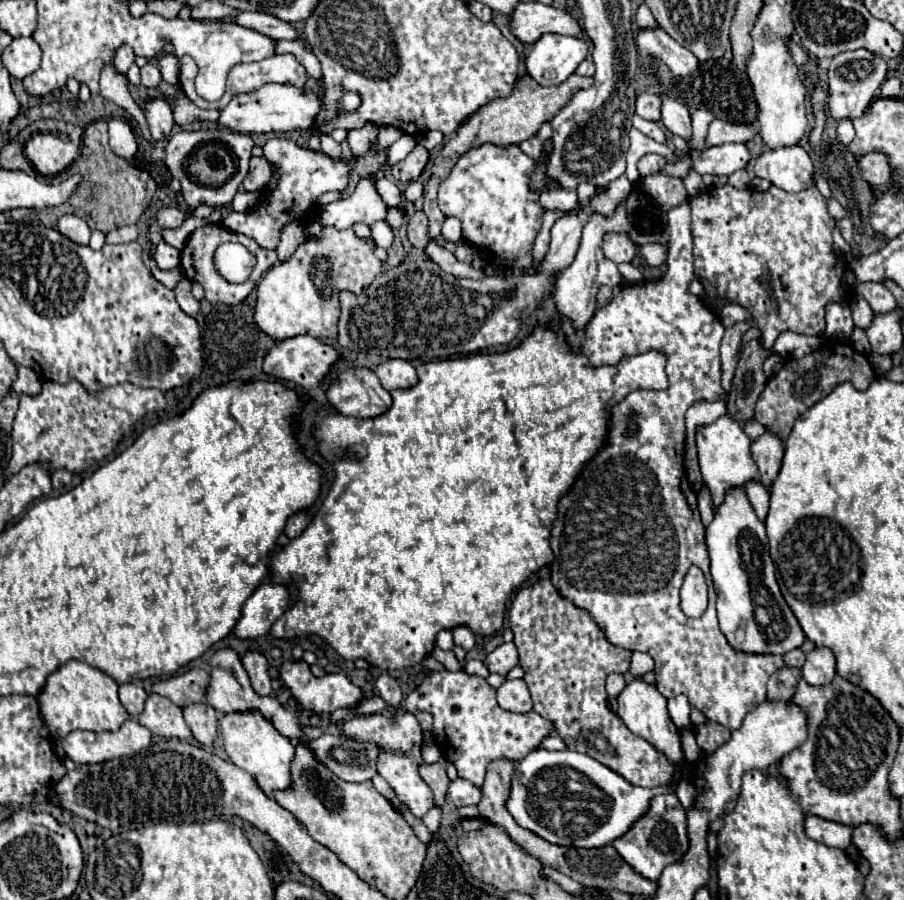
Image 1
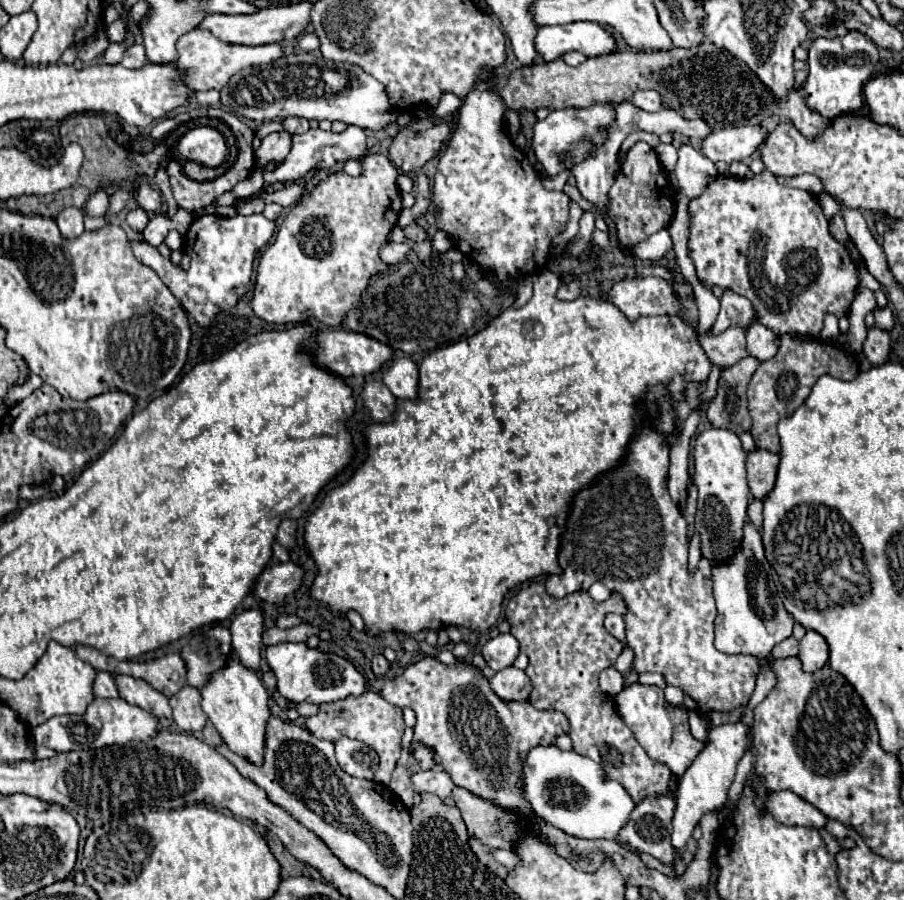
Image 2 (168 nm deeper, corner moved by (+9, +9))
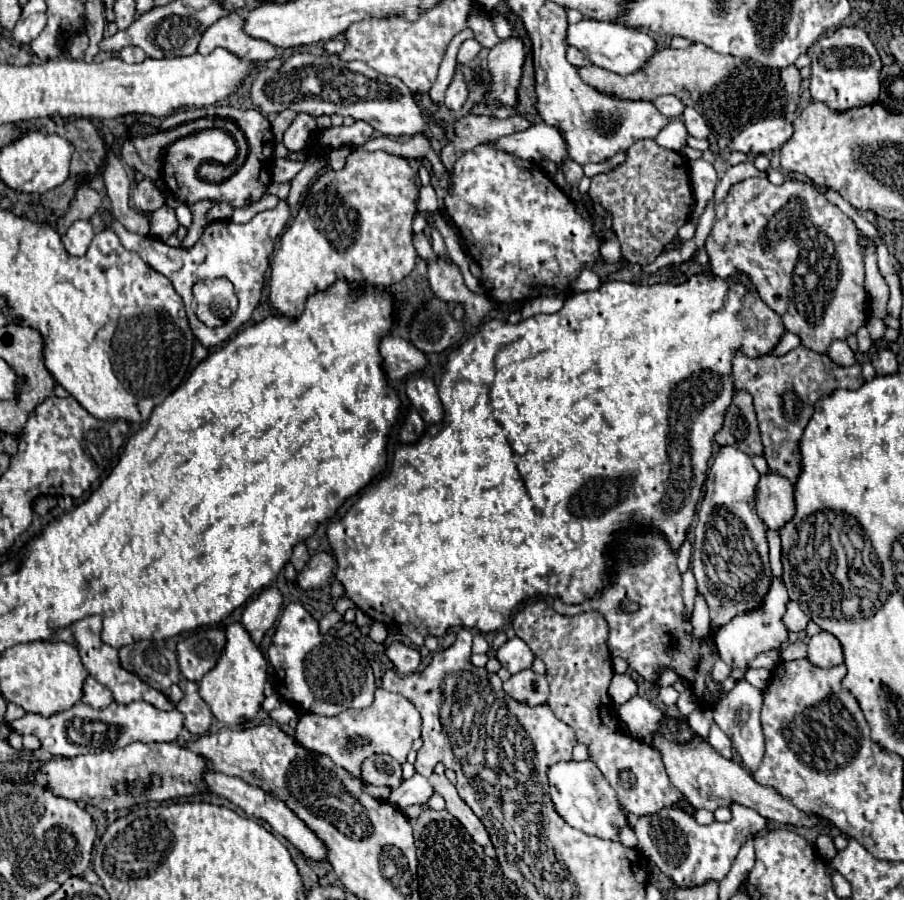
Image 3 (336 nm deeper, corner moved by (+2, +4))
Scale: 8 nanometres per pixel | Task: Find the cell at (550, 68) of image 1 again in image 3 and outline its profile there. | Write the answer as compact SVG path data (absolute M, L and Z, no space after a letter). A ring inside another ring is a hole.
M580 20L578 24L570 24L566 32L566 44L578 48L592 64L606 68L616 74L632 74L654 54L654 40L648 34L642 34L634 28L614 24L614 22L598 22L598 20Z

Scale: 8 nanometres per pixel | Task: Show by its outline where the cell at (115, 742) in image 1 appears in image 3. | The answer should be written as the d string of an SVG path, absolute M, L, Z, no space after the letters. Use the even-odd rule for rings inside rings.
M112 702L108 708L90 708L88 704L76 704L74 708L54 714L50 718L26 714L20 720L14 720L10 726L18 734L34 734L42 742L42 750L52 756L74 758L80 754L96 754L104 750L118 750L132 742L176 742L182 730L184 716L178 710L158 710L146 702L118 704ZM114 742L114 748L112 748Z

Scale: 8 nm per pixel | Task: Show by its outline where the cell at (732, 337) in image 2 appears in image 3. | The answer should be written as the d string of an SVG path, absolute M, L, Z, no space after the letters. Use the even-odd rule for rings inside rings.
M804 346L790 350L784 356L758 356L750 358L744 352L736 352L732 358L732 376L734 386L750 392L754 398L756 418L762 432L764 456L768 460L770 470L784 474L794 482L798 476L798 452L794 452L794 444L798 444L810 416L814 404L834 392L836 388L856 390L864 384L860 364L840 366L828 354L818 354Z

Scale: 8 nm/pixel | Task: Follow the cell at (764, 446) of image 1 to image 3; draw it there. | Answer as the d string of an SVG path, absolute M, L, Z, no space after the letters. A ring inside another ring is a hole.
M766 472L760 476L758 488L756 488L756 510L762 522L768 528L782 528L790 516L794 516L794 492L792 482L778 474L778 472Z

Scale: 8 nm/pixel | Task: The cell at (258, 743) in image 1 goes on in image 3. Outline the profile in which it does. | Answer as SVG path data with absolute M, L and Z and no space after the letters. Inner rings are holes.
M240 624L226 628L226 648L218 664L200 680L200 696L210 706L212 714L228 728L236 728L246 720L254 720L264 700L266 660L260 648L250 640L250 634Z

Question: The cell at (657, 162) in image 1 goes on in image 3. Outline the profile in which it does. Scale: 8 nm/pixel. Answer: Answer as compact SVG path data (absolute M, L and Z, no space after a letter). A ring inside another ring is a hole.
M638 140L628 148L628 158L622 166L608 174L598 174L592 178L592 186L588 192L590 200L604 206L604 210L612 216L616 226L616 236L622 246L622 258L628 264L650 264L658 258L662 248L676 236L676 230L688 220L690 208L694 204L688 180L688 160L672 150L660 148L654 140Z

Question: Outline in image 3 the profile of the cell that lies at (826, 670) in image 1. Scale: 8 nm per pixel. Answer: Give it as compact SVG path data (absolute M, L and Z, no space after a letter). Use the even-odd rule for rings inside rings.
M828 632L812 636L808 642L808 660L818 668L832 668L836 664L842 664L844 656L840 642Z

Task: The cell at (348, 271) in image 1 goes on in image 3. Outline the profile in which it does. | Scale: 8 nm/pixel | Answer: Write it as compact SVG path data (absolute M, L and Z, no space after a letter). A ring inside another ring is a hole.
M352 150L346 166L340 172L324 172L304 198L298 216L280 238L280 250L270 264L270 302L288 318L298 318L304 312L308 296L326 292L336 280L346 280L358 288L388 288L402 282L414 268L416 252L412 246L412 218L416 214L416 174L408 160L386 152Z

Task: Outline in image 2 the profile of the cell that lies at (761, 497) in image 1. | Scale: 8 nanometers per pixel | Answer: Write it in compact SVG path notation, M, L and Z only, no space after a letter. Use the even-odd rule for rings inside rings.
M751 499L749 509L747 509L747 515L749 515L751 525L761 533L761 525L763 525L763 503L757 501L757 499Z

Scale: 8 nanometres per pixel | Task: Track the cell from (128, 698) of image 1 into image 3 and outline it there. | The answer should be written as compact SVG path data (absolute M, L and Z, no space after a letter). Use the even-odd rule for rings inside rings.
M88 676L86 684L84 684L82 702L90 704L94 708L106 708L106 706L110 706L114 702L114 696L112 696L112 692L106 686L102 686L98 680Z

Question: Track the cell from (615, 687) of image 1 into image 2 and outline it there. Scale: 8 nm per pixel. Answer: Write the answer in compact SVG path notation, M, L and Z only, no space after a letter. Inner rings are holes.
M615 667L605 669L601 673L601 677L599 677L599 683L601 683L601 691L611 695L611 697L619 695L619 691L623 691L623 687L625 687L625 679L623 679L623 675Z

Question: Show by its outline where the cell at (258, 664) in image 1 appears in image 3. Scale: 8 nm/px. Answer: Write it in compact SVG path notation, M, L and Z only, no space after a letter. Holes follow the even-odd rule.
M266 588L254 600L250 600L242 614L242 626L252 636L252 642L260 646L264 634L274 626L282 606L282 594L276 588Z

